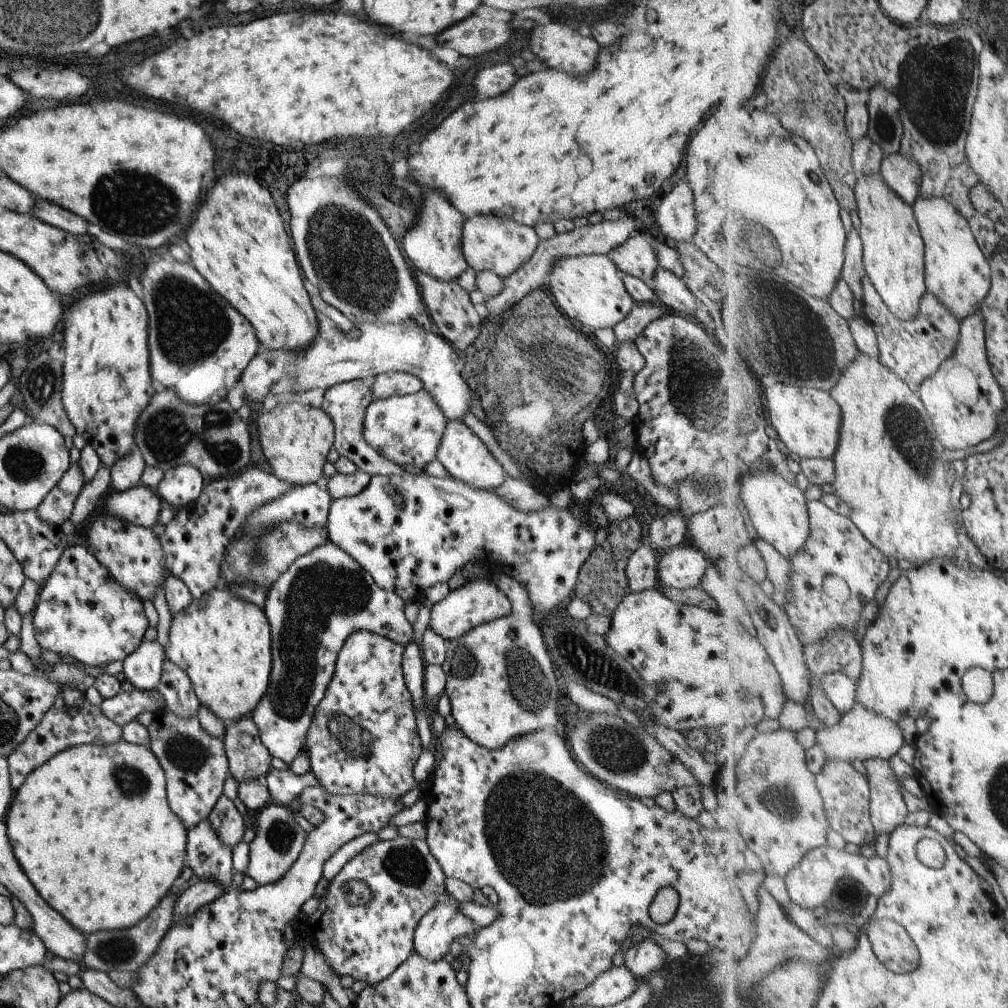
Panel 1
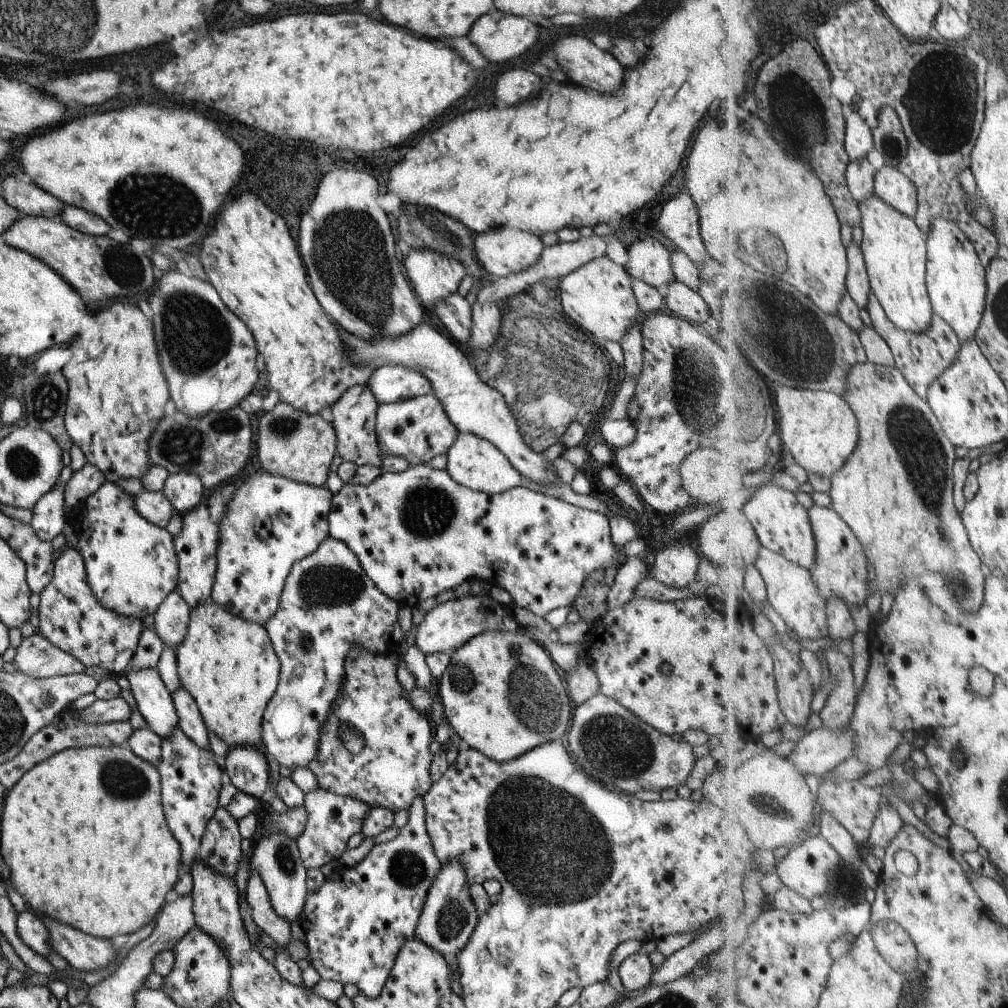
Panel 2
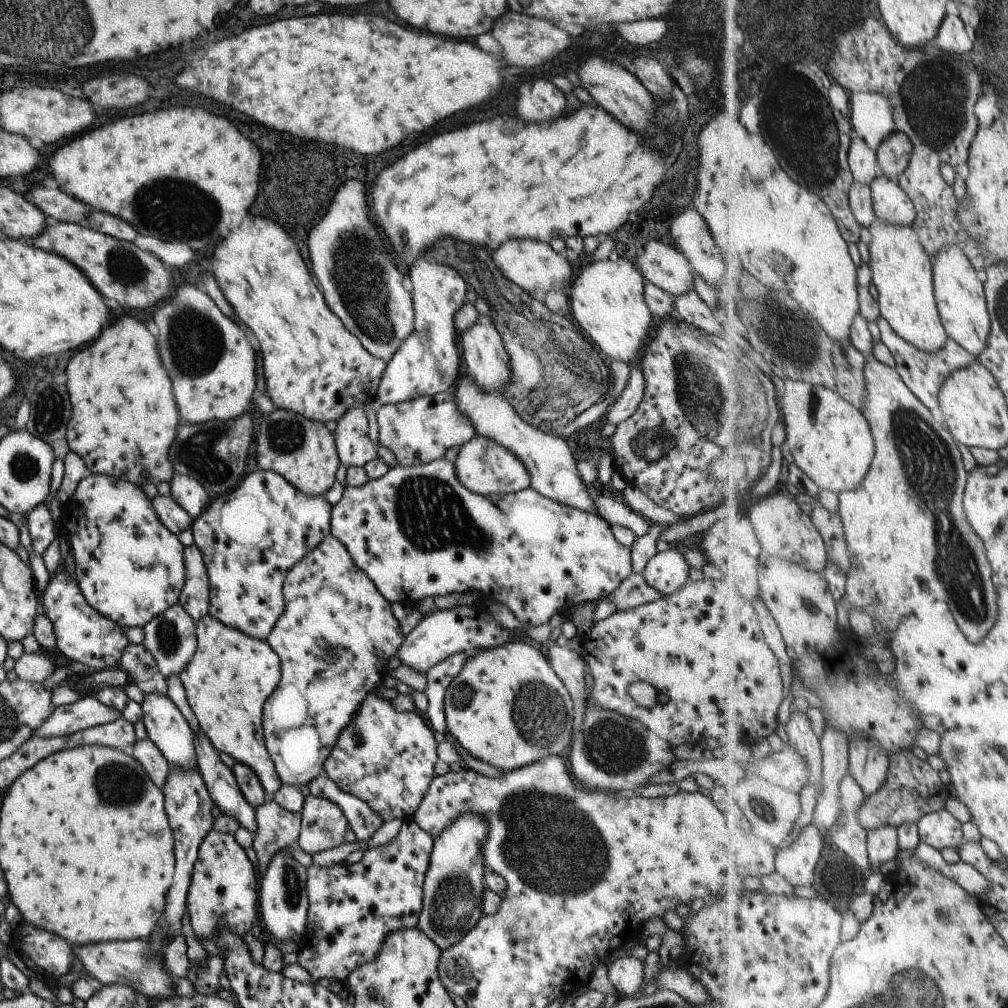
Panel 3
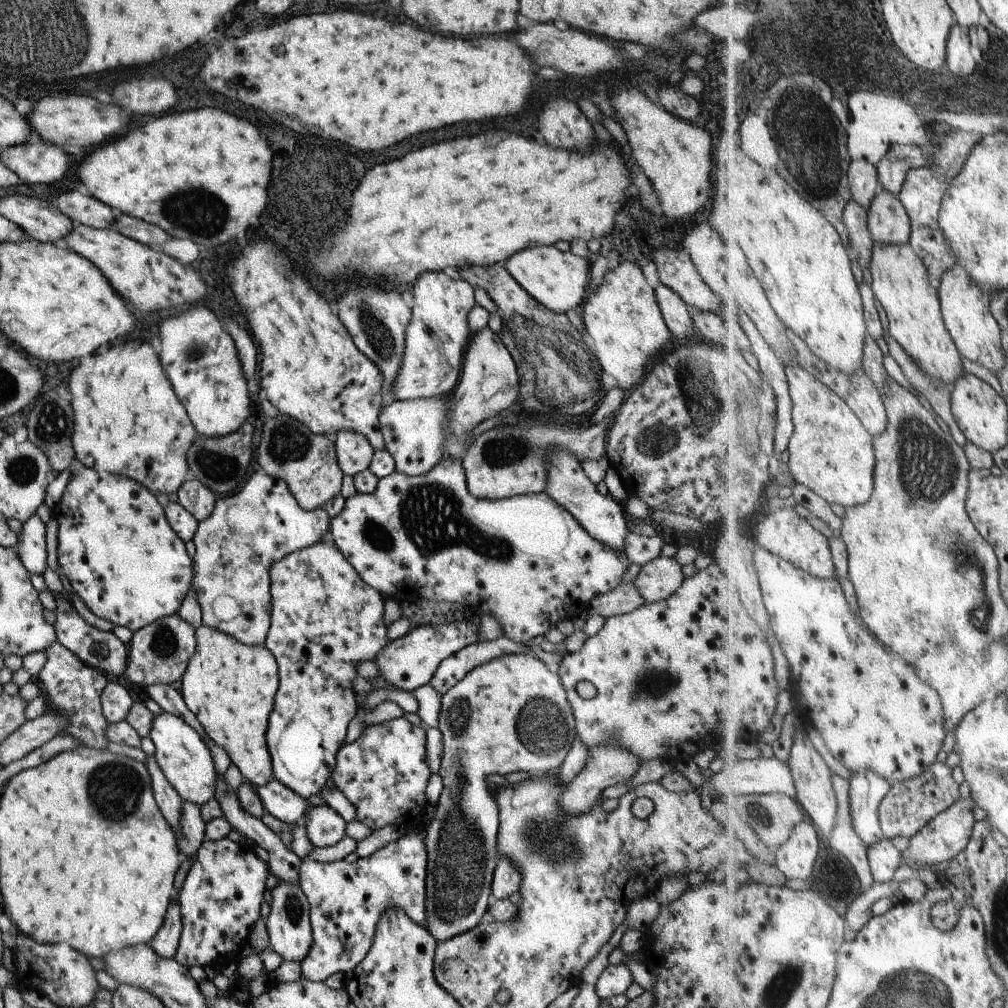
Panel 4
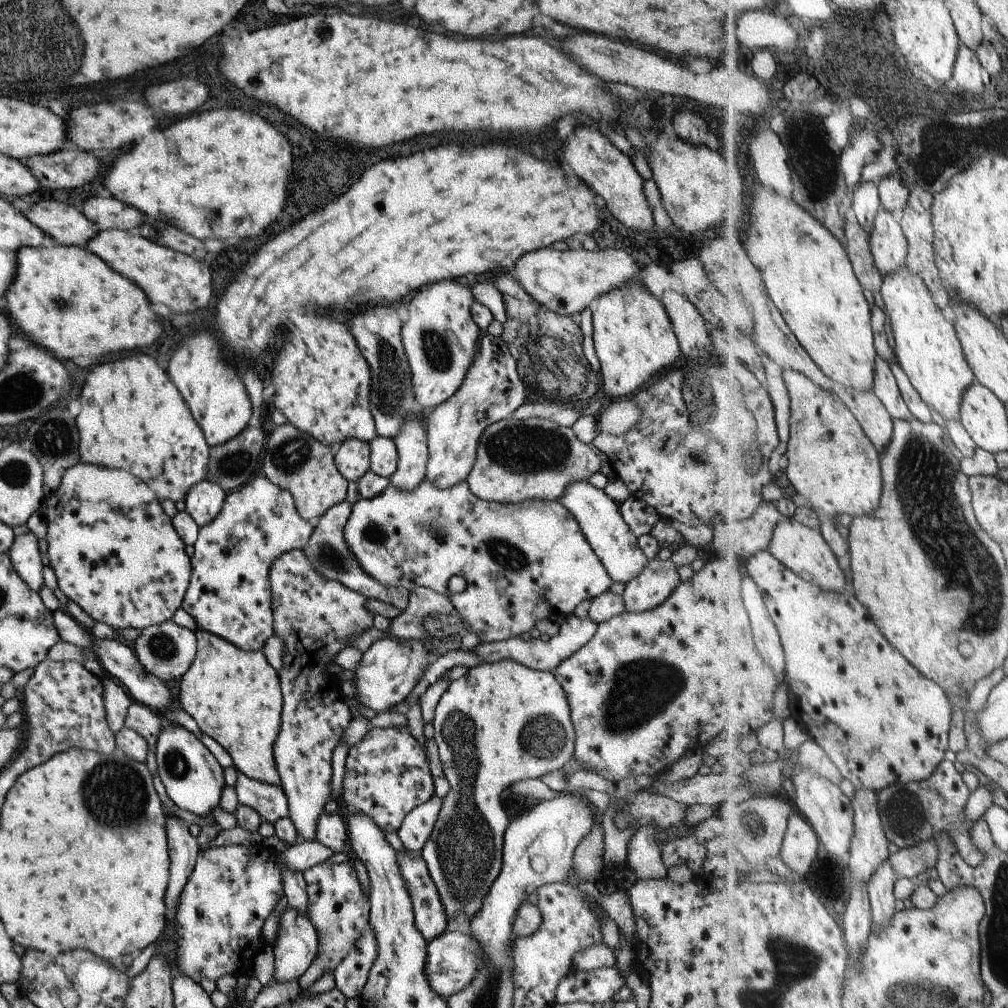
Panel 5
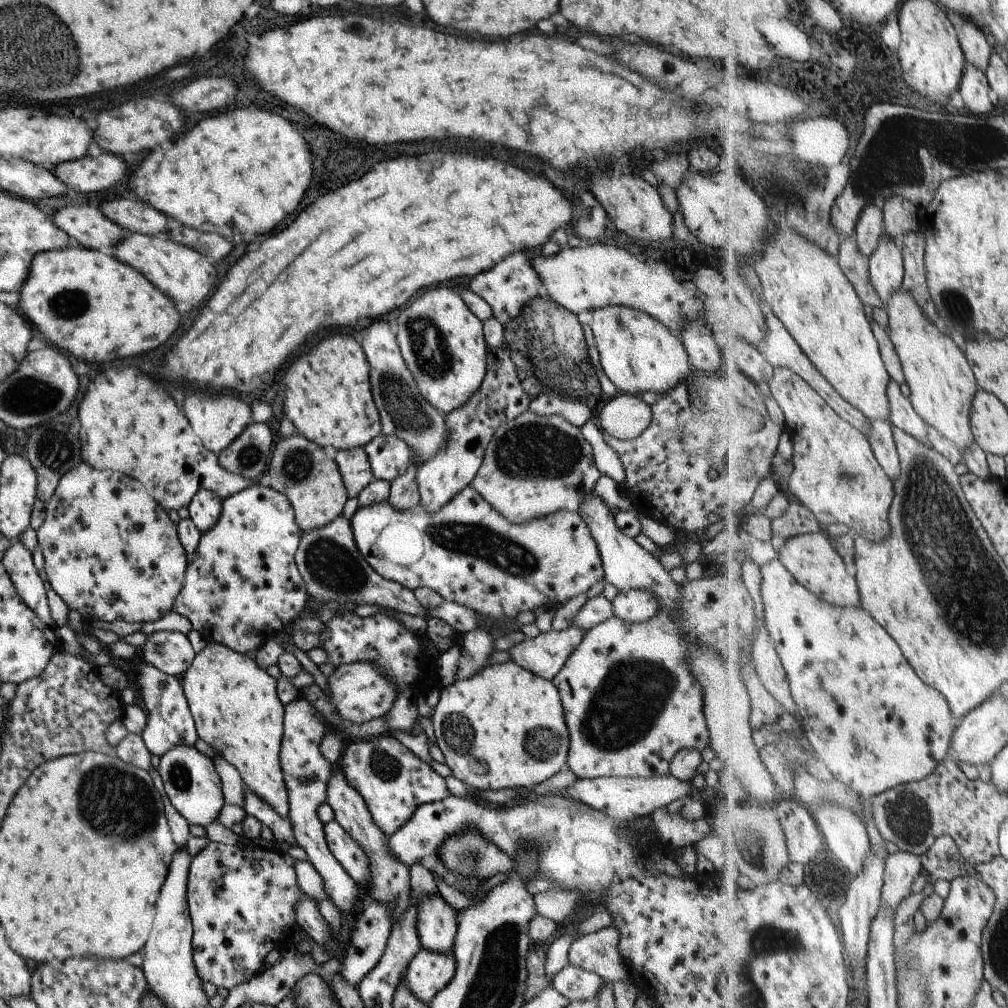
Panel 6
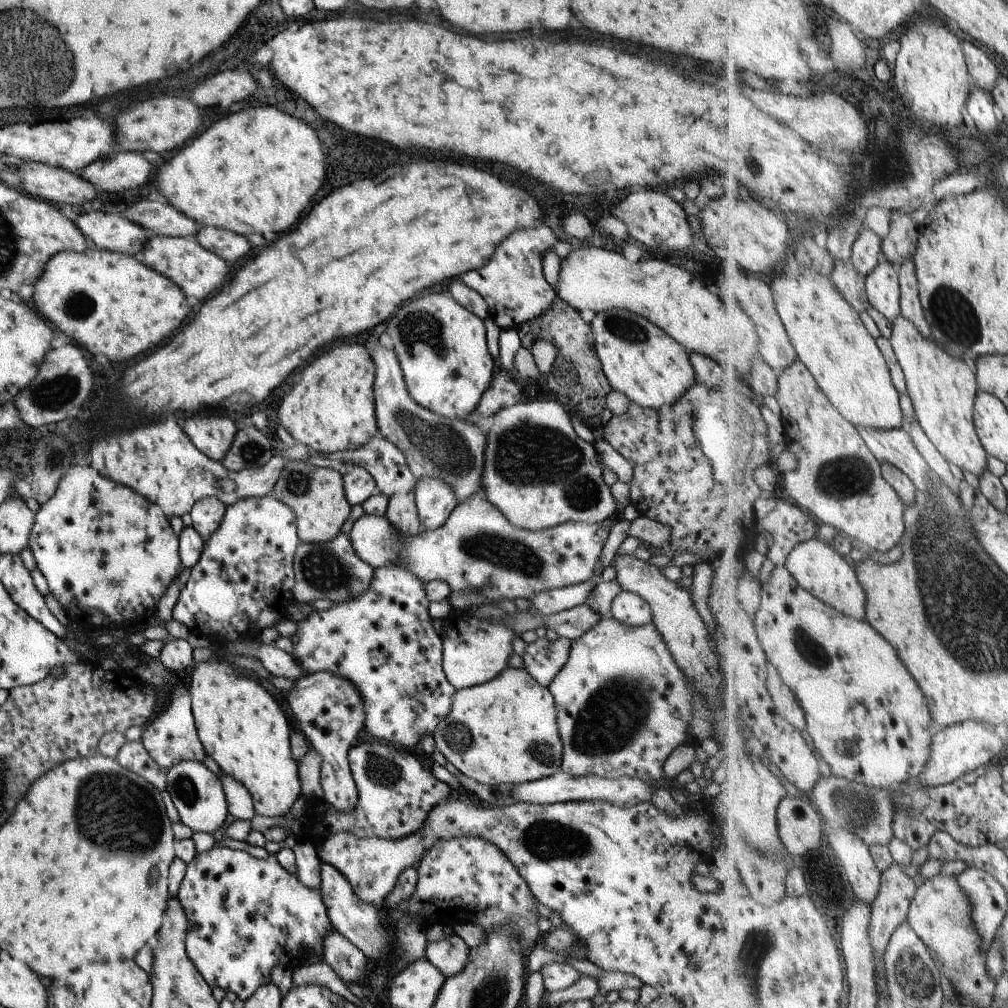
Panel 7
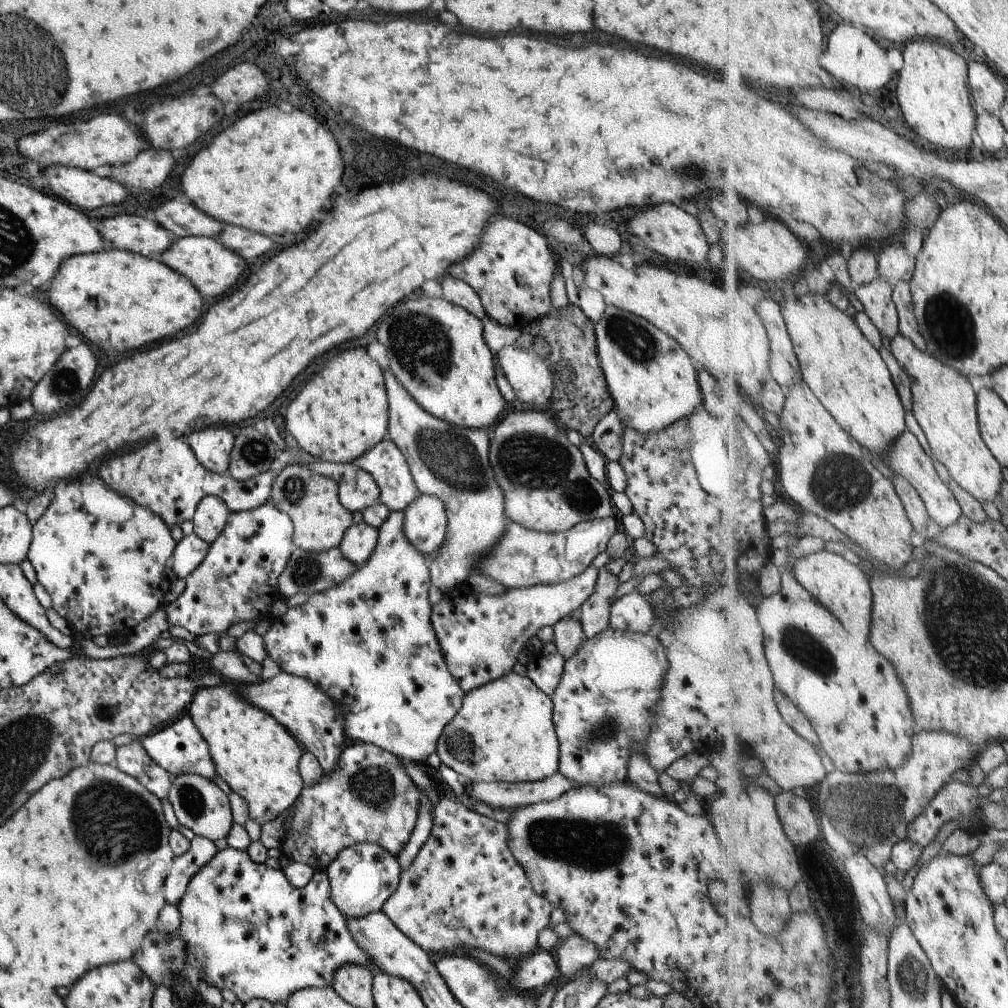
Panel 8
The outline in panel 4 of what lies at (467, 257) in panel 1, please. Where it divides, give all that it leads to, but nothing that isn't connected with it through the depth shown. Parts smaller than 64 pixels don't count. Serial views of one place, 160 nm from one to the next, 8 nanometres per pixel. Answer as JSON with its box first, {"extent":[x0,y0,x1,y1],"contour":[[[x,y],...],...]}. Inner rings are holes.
{"extent":[501,245,589,313],"contour":[[[553,245],[530,246],[513,253],[501,265],[531,298],[554,313],[578,310],[583,303],[589,282],[587,266],[585,260],[569,251],[561,252]]]}

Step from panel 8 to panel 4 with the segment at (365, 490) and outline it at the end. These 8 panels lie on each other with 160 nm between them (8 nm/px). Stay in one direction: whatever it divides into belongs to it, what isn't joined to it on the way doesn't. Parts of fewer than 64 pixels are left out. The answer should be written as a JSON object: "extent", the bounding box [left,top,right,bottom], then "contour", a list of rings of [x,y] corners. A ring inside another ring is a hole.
{"extent":[333,430,374,476],"contour":[[[338,430],[333,444],[335,460],[343,475],[353,476],[368,468],[374,450],[363,434]]]}

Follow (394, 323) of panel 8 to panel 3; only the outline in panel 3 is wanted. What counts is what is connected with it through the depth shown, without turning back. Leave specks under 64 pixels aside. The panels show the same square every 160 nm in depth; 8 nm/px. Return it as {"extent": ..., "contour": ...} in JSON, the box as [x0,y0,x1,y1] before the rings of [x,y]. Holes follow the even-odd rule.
{"extent":[376,258,468,405],"contour":[[[423,258],[415,260],[409,266],[409,280],[411,281],[411,300],[414,312],[414,323],[409,336],[397,347],[393,356],[386,360],[385,368],[376,388],[376,395],[381,405],[400,403],[422,396],[433,396],[445,392],[449,386],[457,380],[457,374],[462,370],[459,366],[459,354],[457,354],[456,330],[453,326],[453,313],[465,302],[465,291],[468,288],[460,274],[449,265],[427,262]]]}

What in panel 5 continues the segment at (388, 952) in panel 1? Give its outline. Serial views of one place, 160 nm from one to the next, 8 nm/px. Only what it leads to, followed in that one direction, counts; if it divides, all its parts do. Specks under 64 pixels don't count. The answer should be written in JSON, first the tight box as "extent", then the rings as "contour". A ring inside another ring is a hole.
{"extent":[295,852,447,990],"contour":[[[396,852],[397,866],[407,889],[415,928],[426,940],[432,941],[447,926],[437,889],[428,875],[426,864],[419,852]],[[323,861],[310,866],[302,872],[307,893],[306,917],[316,930],[318,949],[315,958],[309,963],[307,970],[295,980],[305,990],[324,972],[333,972],[345,955],[355,946],[362,932],[369,926],[368,912],[370,902],[359,882],[355,871],[347,863],[334,863]]]}

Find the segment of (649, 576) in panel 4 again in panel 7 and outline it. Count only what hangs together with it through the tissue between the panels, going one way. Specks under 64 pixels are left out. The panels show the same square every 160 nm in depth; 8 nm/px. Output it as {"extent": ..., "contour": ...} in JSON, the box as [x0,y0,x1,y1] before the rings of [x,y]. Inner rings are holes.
{"extent":[609,591,651,627],"contour":[[[619,591],[610,604],[609,616],[632,627],[651,623],[651,615],[649,605],[637,594],[629,591]]]}

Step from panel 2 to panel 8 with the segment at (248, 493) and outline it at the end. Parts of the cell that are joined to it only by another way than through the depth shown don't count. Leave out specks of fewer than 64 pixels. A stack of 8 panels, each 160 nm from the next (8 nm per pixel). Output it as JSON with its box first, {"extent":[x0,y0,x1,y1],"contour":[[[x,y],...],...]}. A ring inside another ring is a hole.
{"extent":[165,502,293,637],"contour":[[[271,502],[248,511],[230,511],[221,532],[208,544],[203,560],[185,577],[183,591],[173,602],[165,604],[166,621],[170,626],[185,628],[196,637],[211,632],[223,633],[236,622],[257,622],[269,616],[271,604],[281,596],[278,576],[293,548],[291,519]]]}

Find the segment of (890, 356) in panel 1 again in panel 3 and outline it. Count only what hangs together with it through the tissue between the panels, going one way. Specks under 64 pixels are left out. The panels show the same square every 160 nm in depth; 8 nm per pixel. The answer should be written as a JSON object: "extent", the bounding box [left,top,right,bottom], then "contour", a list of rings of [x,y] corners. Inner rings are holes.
{"extent":[877,315,977,410],"contour":[[[883,315],[878,318],[877,326],[880,330],[881,340],[889,347],[896,358],[897,372],[902,376],[905,384],[917,395],[917,398],[920,398],[931,410],[940,406],[939,394],[940,390],[943,389],[944,382],[953,373],[972,365],[977,360],[974,354],[971,354],[954,338],[949,337],[948,344],[940,351],[930,353],[905,340]]]}

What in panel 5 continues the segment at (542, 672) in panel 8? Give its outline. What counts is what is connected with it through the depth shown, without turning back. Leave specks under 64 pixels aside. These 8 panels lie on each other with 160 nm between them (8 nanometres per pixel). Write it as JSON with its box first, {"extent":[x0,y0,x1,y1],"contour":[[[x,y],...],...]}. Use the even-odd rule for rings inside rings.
{"extent":[468,614,597,671],"contour":[[[572,614],[559,625],[560,629],[557,634],[552,636],[547,642],[543,642],[539,638],[523,641],[519,637],[509,637],[504,641],[477,641],[475,646],[468,652],[474,652],[483,663],[511,659],[533,670],[549,671],[551,668],[555,668],[565,657],[581,648],[593,636],[597,628],[597,624],[589,620],[589,618],[579,619]]]}

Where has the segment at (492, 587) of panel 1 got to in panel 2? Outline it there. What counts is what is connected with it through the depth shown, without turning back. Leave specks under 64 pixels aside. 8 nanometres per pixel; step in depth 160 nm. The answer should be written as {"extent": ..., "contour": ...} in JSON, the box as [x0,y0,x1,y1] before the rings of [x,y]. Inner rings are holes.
{"extent":[414,596,520,655],"contour":[[[463,596],[450,601],[436,604],[428,610],[420,625],[415,630],[414,645],[425,655],[431,653],[450,654],[469,638],[483,631],[516,631],[520,626],[515,620],[509,605],[491,599],[490,596]]]}

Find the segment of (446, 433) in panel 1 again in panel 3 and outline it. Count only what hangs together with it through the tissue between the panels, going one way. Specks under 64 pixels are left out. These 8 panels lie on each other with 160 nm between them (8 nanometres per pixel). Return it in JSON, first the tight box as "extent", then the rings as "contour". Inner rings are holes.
{"extent":[453,434,530,496],"contour":[[[474,434],[460,446],[453,464],[457,480],[481,496],[514,493],[530,486],[530,476],[519,459],[500,444],[479,435]]]}

